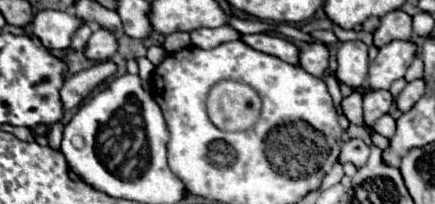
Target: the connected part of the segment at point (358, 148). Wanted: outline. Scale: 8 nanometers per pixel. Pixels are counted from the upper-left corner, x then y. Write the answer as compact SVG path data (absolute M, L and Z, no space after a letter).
M352 138L352 140L348 140L348 142L344 144L342 154L340 154L338 160L342 164L352 162L352 164L358 168L358 166L362 166L362 164L366 162L368 154L370 154L370 150L368 150L368 146L364 144L364 140Z

